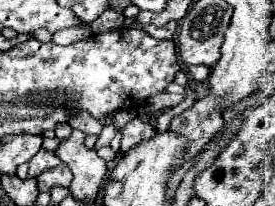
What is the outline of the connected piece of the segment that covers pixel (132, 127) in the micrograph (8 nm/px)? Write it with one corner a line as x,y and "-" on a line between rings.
135,116
129,124
125,124
121,130
121,152
127,152
131,146
137,146
137,142
141,142
143,138
151,138
151,134
155,134
155,128
141,120
139,116

